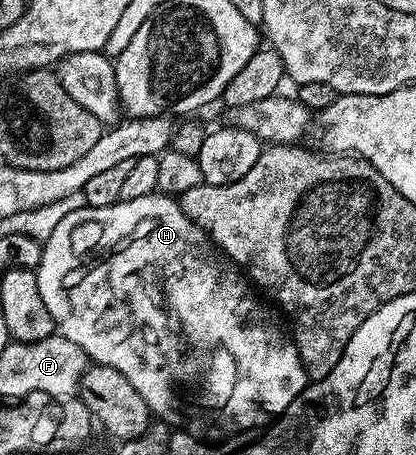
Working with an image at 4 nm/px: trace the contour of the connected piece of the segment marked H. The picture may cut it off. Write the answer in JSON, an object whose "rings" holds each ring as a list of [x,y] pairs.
{"rings":[[[155,191],[140,195],[140,199],[120,200],[108,207],[77,209],[72,211],[72,215],[64,215],[64,219],[56,223],[56,231],[52,231],[42,246],[42,258],[36,272],[40,283],[40,299],[44,299],[44,307],[48,307],[57,332],[83,349],[91,362],[120,371],[120,375],[124,375],[140,393],[151,414],[171,427],[193,433],[202,439],[225,439],[231,435],[254,431],[257,425],[269,426],[306,390],[308,378],[304,363],[287,326],[285,329],[278,322],[279,314],[265,305],[267,302],[256,292],[245,272],[219,252],[214,242],[182,210],[181,204],[173,196]]]}

